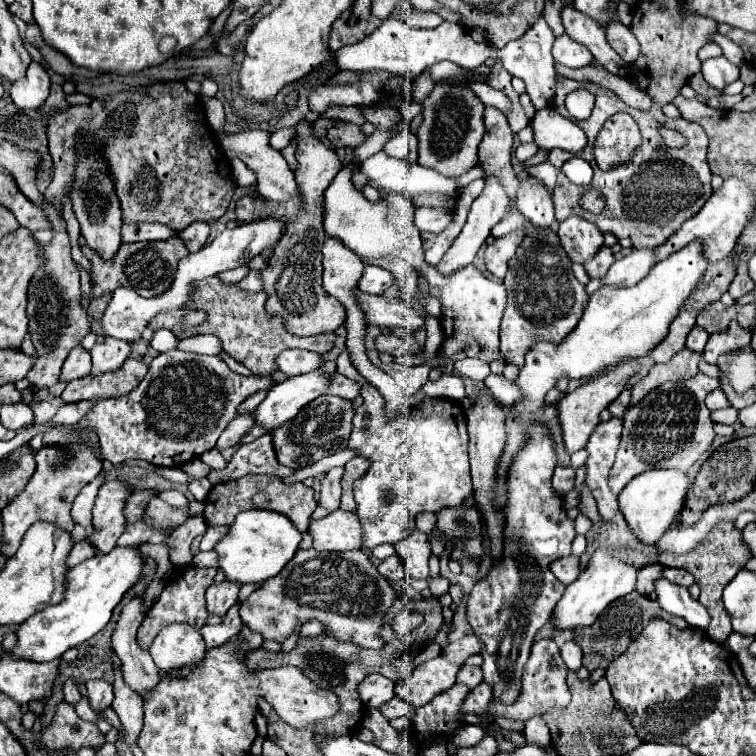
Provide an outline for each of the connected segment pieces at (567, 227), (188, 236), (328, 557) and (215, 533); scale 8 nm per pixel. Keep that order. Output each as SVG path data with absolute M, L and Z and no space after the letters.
M569 215L565 221L561 221L559 237L571 261L581 265L603 245L603 233L597 229L597 225L579 215Z
M195 221L191 223L189 227L185 227L181 233L179 233L181 241L185 243L185 247L193 253L197 249L201 249L209 237L209 225L205 221Z
M301 549L295 557L269 581L263 581L249 599L241 605L241 619L265 639L283 643L295 633L299 625L309 621L323 623L325 631L341 643L353 643L363 649L381 647L381 629L385 625L389 609L399 599L395 587L379 575L377 567L363 551L345 553L321 553Z
M207 527L203 541L201 541L201 551L215 549L215 545L225 537L225 533L227 533L227 527Z

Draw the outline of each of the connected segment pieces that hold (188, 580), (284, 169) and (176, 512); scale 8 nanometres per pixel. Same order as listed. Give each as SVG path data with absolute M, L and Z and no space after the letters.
M183 569L185 573L181 573L181 579L173 579L165 585L161 597L157 599L157 603L151 607L151 611L145 615L139 631L137 631L137 641L143 649L149 649L149 645L153 643L155 635L167 625L167 623L189 623L195 629L201 629L205 625L207 619L207 609L205 609L205 591L207 587L213 583L213 577L217 573L217 569Z
M253 129L253 131L243 131L235 135L225 135L219 137L219 145L225 149L227 157L239 157L249 169L255 171L257 183L259 183L259 193L265 199L271 201L289 201L289 199L301 199L301 189L293 177L293 169L287 165L283 155L271 147L269 143L271 133L265 129Z
M159 497L151 499L149 505L147 505L147 511L145 511L155 523L157 527L165 527L165 529L175 529L179 527L181 523L187 521L189 517L189 509L175 509L175 507L169 507L165 501L161 501Z

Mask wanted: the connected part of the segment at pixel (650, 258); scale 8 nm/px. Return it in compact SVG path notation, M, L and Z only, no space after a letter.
M655 247L633 249L629 255L615 261L615 265L605 275L605 283L607 285L635 285L651 271L655 261L657 261Z

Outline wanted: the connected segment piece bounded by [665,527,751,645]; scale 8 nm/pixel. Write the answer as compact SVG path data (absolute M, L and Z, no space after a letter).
M717 527L715 533L711 533L693 553L689 553L687 557L665 557L665 565L667 567L681 567L689 573L695 575L697 585L701 587L701 595L699 595L699 603L709 611L711 615L711 625L707 629L707 637L719 645L723 645L731 633L731 621L729 615L723 611L721 605L721 593L725 589L725 585L737 575L739 569L743 569L743 565L751 559L741 533L735 531L735 527Z

